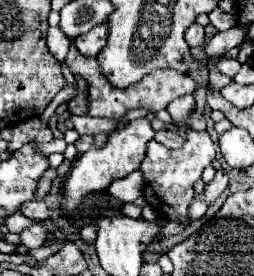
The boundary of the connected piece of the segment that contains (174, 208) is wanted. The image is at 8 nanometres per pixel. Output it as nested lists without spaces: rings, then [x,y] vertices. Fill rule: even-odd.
[[[190,130],[186,134],[184,146],[170,150],[158,142],[152,140],[148,144],[148,154],[140,166],[140,172],[144,176],[144,198],[146,202],[164,218],[178,222],[178,224],[188,224],[190,222],[190,204],[194,196],[194,182],[202,176],[202,170],[212,164],[216,158],[216,144],[212,142],[210,134]]]

